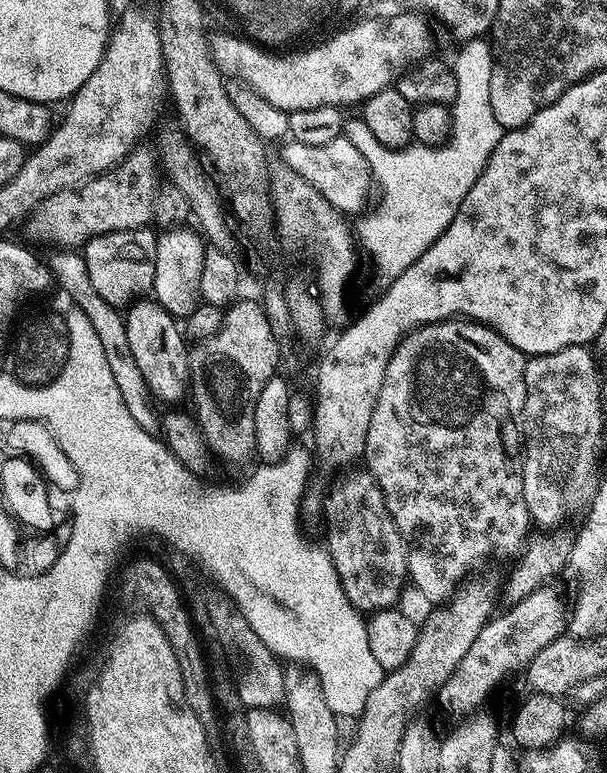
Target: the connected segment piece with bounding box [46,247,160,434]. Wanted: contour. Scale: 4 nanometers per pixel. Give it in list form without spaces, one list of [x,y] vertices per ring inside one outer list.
[[[61,247],[52,251],[56,252],[46,256],[46,263],[55,287],[60,287],[80,307],[79,315],[88,320],[90,326],[94,326],[94,334],[102,341],[104,361],[110,366],[112,384],[118,386],[121,402],[144,432],[159,433],[160,416],[152,406],[154,397],[148,391],[146,378],[142,378],[142,370],[138,370],[138,362],[134,362],[134,354],[130,354],[130,342],[126,339],[121,309],[115,304],[106,302],[106,298],[102,298],[98,295],[98,290],[94,290],[94,285],[90,282],[90,273],[86,270],[86,262],[79,251]]]

